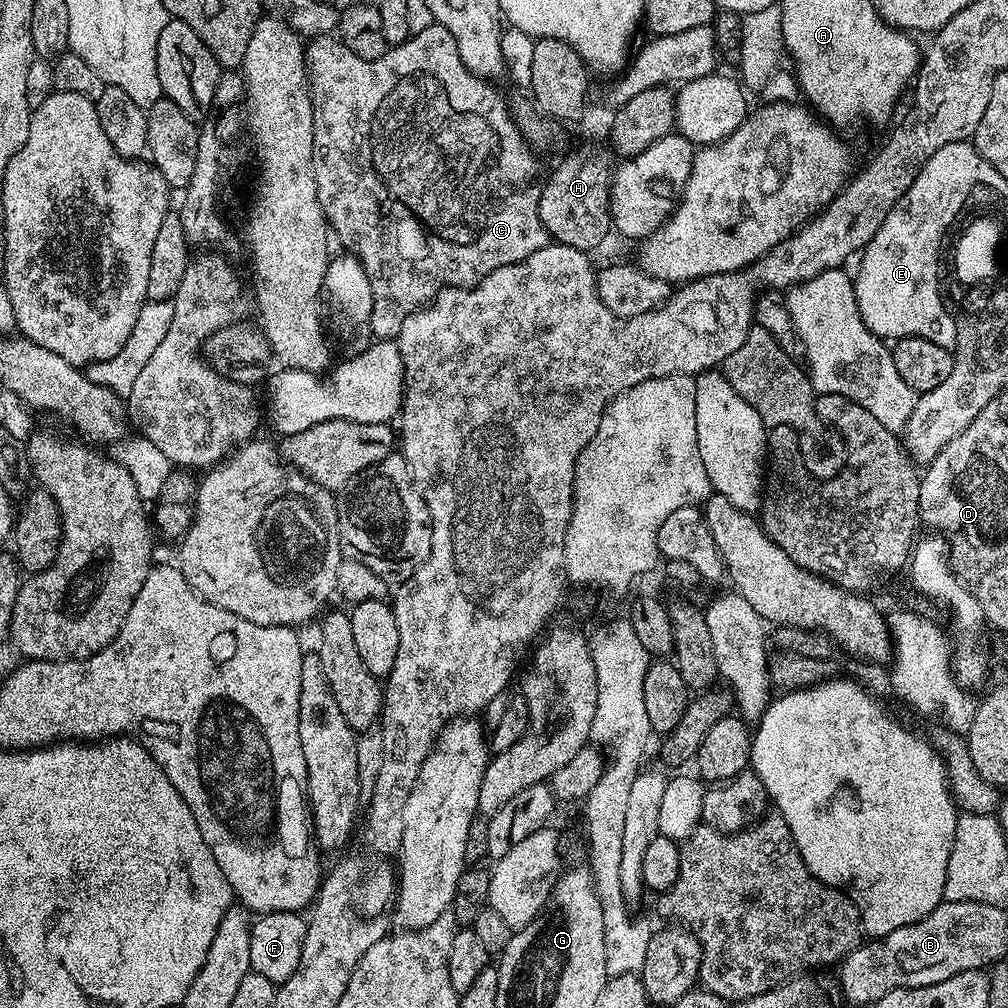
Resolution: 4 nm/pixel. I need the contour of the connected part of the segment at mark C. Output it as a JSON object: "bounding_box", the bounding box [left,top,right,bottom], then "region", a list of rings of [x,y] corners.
{"bounding_box":[304,22,550,341],"region":[[[433,22],[430,26],[426,26],[426,30],[414,32],[408,39],[403,40],[400,44],[393,44],[382,54],[381,57],[374,58],[373,61],[367,61],[364,58],[352,53],[343,42],[335,35],[317,36],[309,39],[306,44],[304,54],[306,58],[306,66],[308,67],[308,85],[312,91],[312,109],[314,110],[314,150],[312,151],[312,169],[314,170],[314,182],[318,190],[318,202],[322,206],[322,214],[328,219],[329,229],[345,244],[347,251],[355,256],[360,264],[364,267],[366,278],[370,282],[370,294],[372,295],[372,309],[370,310],[370,330],[373,337],[377,341],[389,340],[399,337],[402,330],[402,322],[406,322],[406,318],[410,318],[410,314],[414,314],[426,304],[431,304],[435,300],[437,294],[443,288],[471,288],[472,285],[478,283],[482,278],[486,278],[486,274],[490,274],[494,270],[498,270],[498,266],[510,266],[514,262],[522,262],[522,258],[530,258],[530,254],[534,254],[534,250],[542,250],[550,243],[548,232],[544,229],[542,222],[539,220],[538,204],[539,194],[542,185],[542,173],[540,174],[540,160],[532,153],[529,141],[520,130],[519,123],[508,113],[508,104],[500,97],[500,92],[496,89],[497,85],[493,81],[485,80],[483,76],[475,76],[469,68],[462,62],[462,58],[458,54],[458,46],[454,42],[454,34],[450,34],[450,30],[446,30],[446,26]]]}

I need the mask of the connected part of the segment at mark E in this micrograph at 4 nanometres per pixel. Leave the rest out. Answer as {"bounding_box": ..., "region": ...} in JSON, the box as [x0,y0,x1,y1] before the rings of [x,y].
{"bounding_box":[854,142,996,348],"region":[[[950,142],[950,146],[942,146],[942,150],[930,154],[910,190],[886,214],[882,226],[878,226],[878,232],[859,257],[860,269],[854,272],[858,314],[865,326],[883,341],[921,336],[943,348],[952,344],[952,324],[941,311],[932,277],[936,245],[945,224],[964,199],[969,182],[996,179],[995,173],[994,166],[982,158],[975,143]]]}

